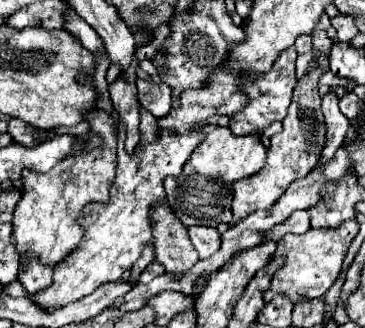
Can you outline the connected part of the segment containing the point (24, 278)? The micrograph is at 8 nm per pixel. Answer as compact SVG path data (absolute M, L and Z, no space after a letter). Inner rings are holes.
M31 258L27 260L27 266L23 268L23 272L19 272L19 282L25 286L29 296L35 296L35 292L41 292L43 288L51 286L51 276L53 276L51 268Z

